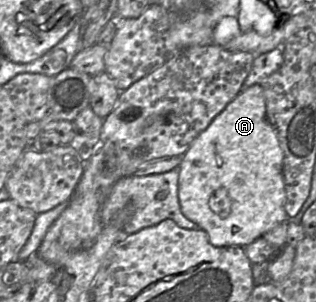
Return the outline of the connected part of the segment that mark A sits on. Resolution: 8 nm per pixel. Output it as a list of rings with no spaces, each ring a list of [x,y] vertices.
[[[260,84],[240,91],[181,156],[178,198],[182,213],[198,224],[207,233],[210,243],[217,247],[245,247],[283,221],[288,221],[283,151],[275,129],[267,119],[265,94]]]

